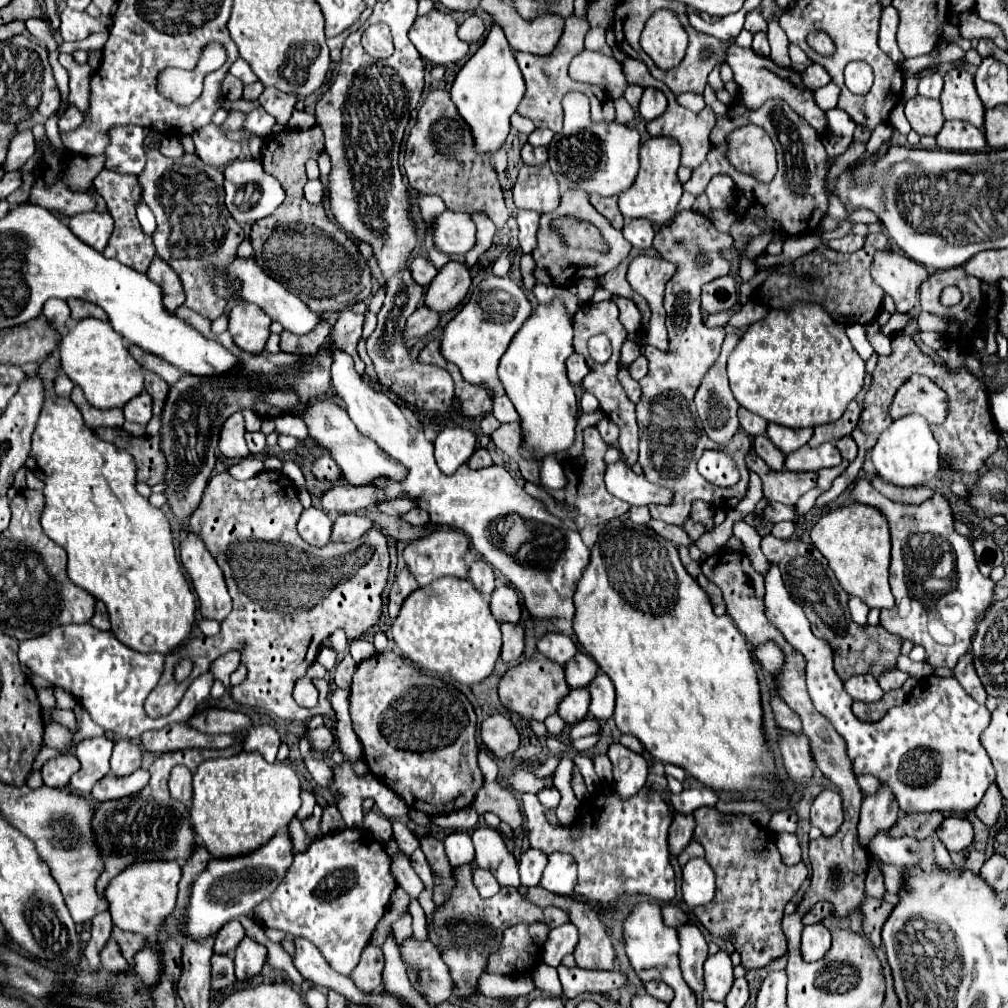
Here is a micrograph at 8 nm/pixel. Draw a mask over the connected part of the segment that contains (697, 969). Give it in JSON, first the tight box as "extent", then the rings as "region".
{"extent":[677,921,707,993],"region":[[[689,921],[685,927],[677,929],[679,933],[679,961],[681,961],[681,971],[683,979],[695,993],[705,993],[703,991],[703,963],[707,959],[707,941],[701,933],[701,929]]]}

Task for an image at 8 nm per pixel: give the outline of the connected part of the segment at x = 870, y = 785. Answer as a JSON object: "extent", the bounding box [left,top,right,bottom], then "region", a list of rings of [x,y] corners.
{"extent":[859,775,879,795],"region":[[[865,775],[865,777],[859,779],[859,787],[865,791],[865,795],[873,795],[873,793],[879,791],[879,781],[871,775]]]}

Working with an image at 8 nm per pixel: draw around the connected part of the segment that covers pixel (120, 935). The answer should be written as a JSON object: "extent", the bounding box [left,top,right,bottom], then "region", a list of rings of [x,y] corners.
{"extent":[111,927,147,963],"region":[[[113,927],[111,937],[115,937],[115,941],[117,941],[117,945],[119,945],[123,957],[125,957],[129,963],[133,963],[135,951],[139,951],[139,947],[147,941],[147,939],[143,939],[143,935],[133,935],[133,933],[121,931],[119,927]]]}

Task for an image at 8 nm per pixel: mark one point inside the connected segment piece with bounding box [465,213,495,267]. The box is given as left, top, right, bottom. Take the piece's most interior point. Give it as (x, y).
(485, 227)

